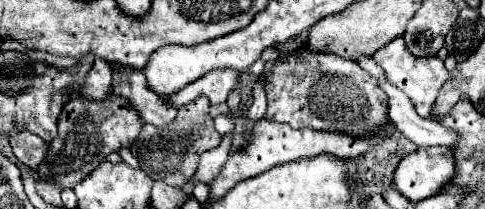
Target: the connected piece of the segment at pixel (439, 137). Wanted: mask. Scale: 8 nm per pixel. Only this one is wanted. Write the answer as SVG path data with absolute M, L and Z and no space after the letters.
M361 58L359 66L363 70L369 70L373 76L379 78L381 88L389 96L389 116L391 116L391 122L411 142L415 142L417 146L435 146L435 144L449 146L449 144L455 142L457 134L453 130L449 130L445 126L441 128L441 124L437 124L437 122L423 120L415 112L411 100L403 92L399 92L397 88L391 88L391 84L385 80L381 68L377 68L377 64L375 64L373 58Z

